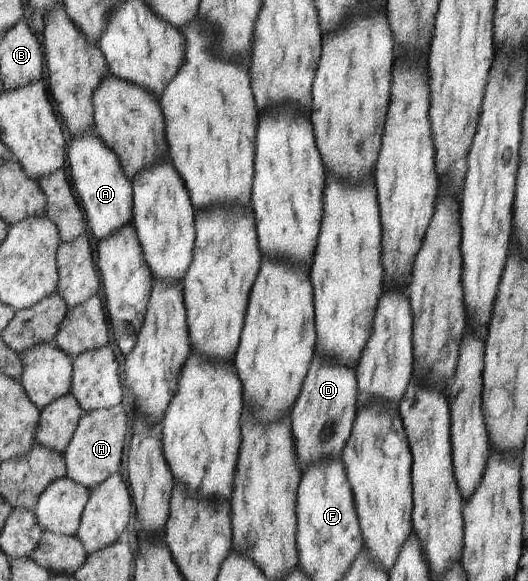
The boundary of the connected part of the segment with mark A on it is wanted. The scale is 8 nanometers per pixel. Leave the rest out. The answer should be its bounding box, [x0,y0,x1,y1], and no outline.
[68,132,134,242]

